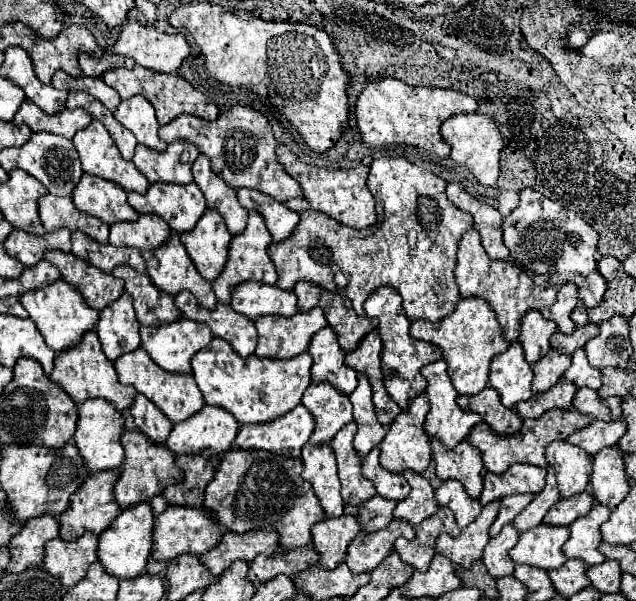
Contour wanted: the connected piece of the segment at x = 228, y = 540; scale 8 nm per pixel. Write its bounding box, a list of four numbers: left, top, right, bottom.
[201,529,279,577]

